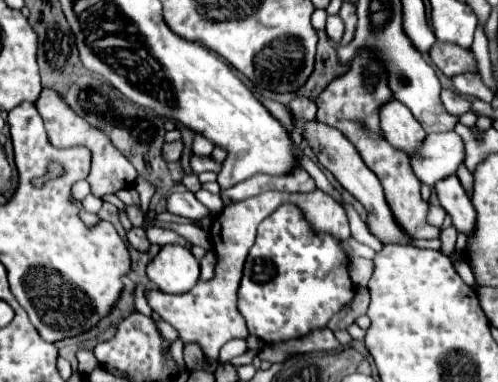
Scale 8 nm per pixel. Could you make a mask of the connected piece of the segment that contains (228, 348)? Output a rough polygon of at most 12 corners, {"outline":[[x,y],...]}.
{"outline":[[232,339],[220,350],[228,363],[248,350],[245,339]]}

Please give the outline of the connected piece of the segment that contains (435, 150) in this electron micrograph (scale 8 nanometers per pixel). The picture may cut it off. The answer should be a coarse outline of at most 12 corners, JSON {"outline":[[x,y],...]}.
{"outline":[[455,131],[427,135],[411,159],[427,185],[455,175],[465,143]]}

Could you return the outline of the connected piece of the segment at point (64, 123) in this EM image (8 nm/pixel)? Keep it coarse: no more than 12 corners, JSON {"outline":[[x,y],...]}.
{"outline":[[51,89],[37,109],[57,149],[91,151],[95,197],[135,183],[135,167]]}

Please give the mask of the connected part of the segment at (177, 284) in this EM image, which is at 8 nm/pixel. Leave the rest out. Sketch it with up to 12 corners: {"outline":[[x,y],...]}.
{"outline":[[165,245],[147,265],[151,285],[187,293],[199,279],[189,247]]}

